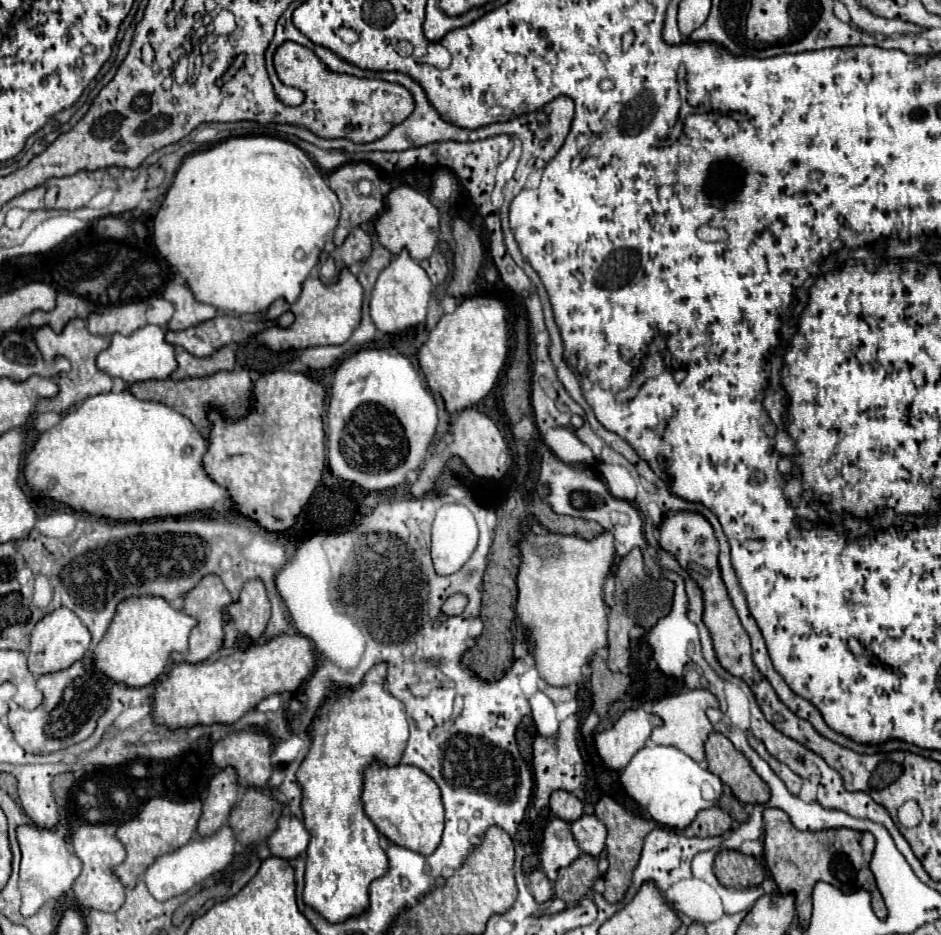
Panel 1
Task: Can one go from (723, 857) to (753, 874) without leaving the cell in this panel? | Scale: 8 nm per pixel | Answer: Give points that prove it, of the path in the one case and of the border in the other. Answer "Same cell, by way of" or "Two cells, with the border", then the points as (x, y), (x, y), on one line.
Same cell, by way of (735, 874)

